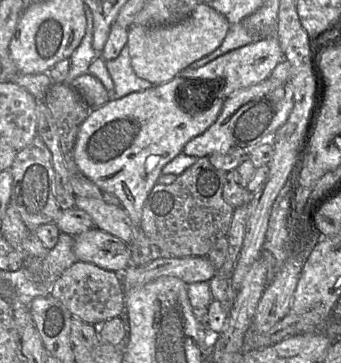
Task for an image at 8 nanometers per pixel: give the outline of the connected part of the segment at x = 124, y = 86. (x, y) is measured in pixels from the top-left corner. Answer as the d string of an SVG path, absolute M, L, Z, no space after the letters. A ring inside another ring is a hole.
M126 46L115 59L105 61L105 65L114 83L111 99L119 99L130 93L144 91L153 86L135 74Z

